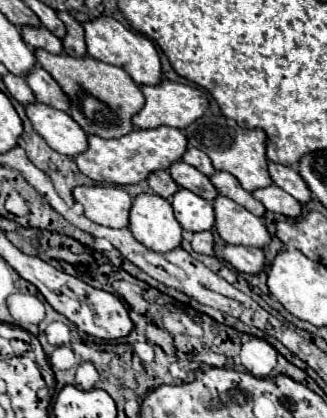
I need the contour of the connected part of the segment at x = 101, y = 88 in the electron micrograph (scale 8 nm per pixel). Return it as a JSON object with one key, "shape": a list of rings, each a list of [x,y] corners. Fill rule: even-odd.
{"shape":[[[35,48],[35,58],[69,96],[69,116],[85,130],[85,134],[97,134],[101,138],[121,138],[135,130],[135,126],[131,124],[131,116],[143,108],[145,98],[141,94],[141,88],[123,68],[105,64],[91,56],[73,58],[69,54],[49,54],[43,48]]]}

